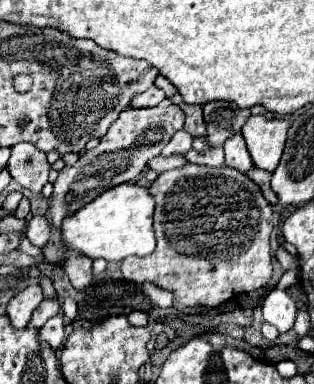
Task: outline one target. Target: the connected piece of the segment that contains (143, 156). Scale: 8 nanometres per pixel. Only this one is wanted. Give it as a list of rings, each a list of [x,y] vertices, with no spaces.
[[[168,98],[154,108],[126,108],[124,112],[120,112],[112,126],[114,134],[118,136],[102,136],[100,144],[94,150],[82,154],[74,166],[66,166],[58,172],[54,192],[50,196],[52,226],[60,230],[64,218],[84,208],[84,204],[98,198],[102,192],[138,178],[144,172],[148,160],[158,156],[162,148],[170,142],[174,132],[178,132],[184,126],[184,118],[186,114],[182,112],[182,108],[172,104]]]

